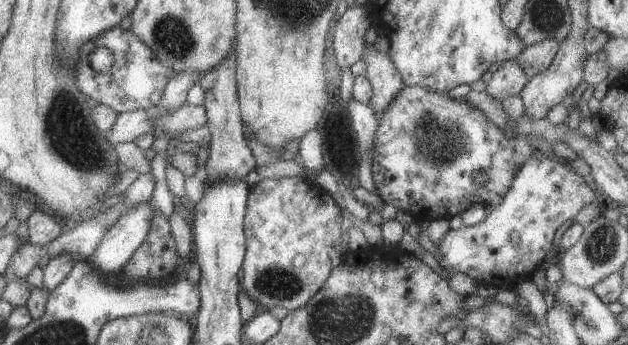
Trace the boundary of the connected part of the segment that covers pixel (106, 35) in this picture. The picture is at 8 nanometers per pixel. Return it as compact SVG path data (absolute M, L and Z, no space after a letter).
M119 25L109 27L101 35L93 37L93 41L82 46L86 50L95 47L106 47L111 52L113 63L106 73L97 73L91 70L87 51L77 55L75 65L75 85L79 91L96 101L107 105L115 113L131 112L137 109L147 109L156 105L163 95L165 85L174 76L173 71L155 59L151 49L131 33L131 29L121 29Z

